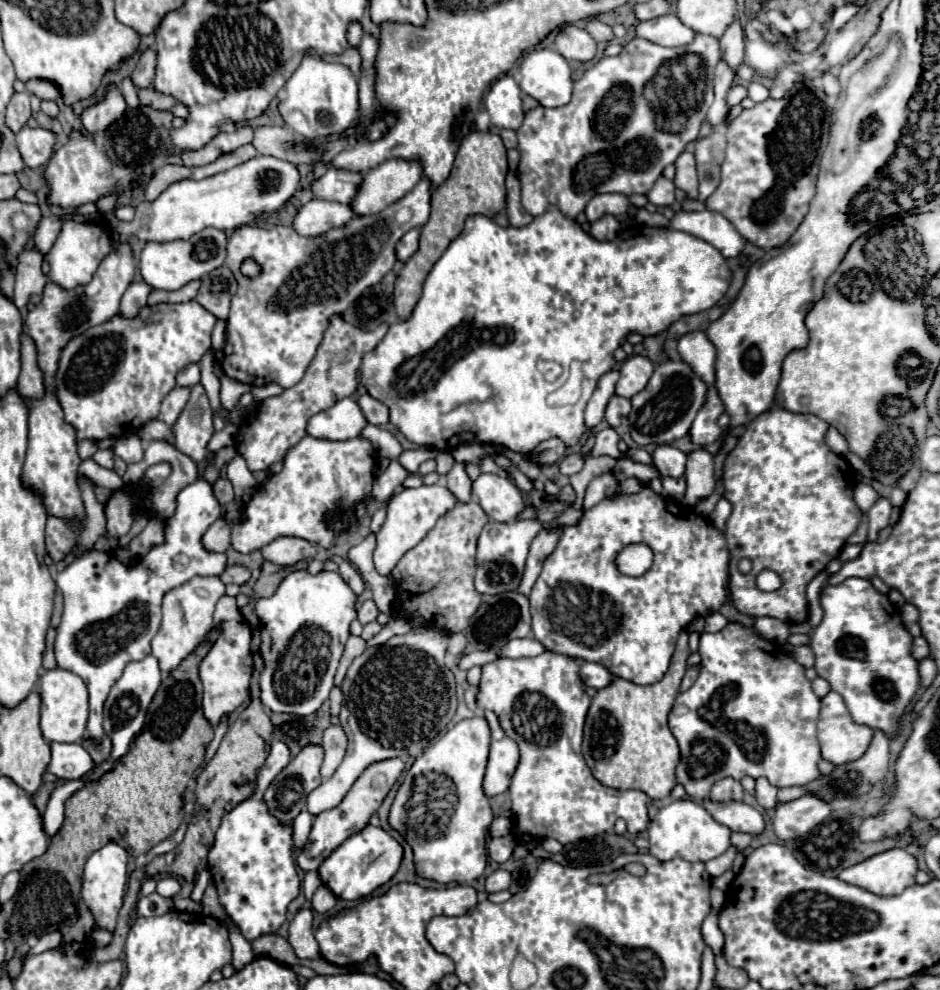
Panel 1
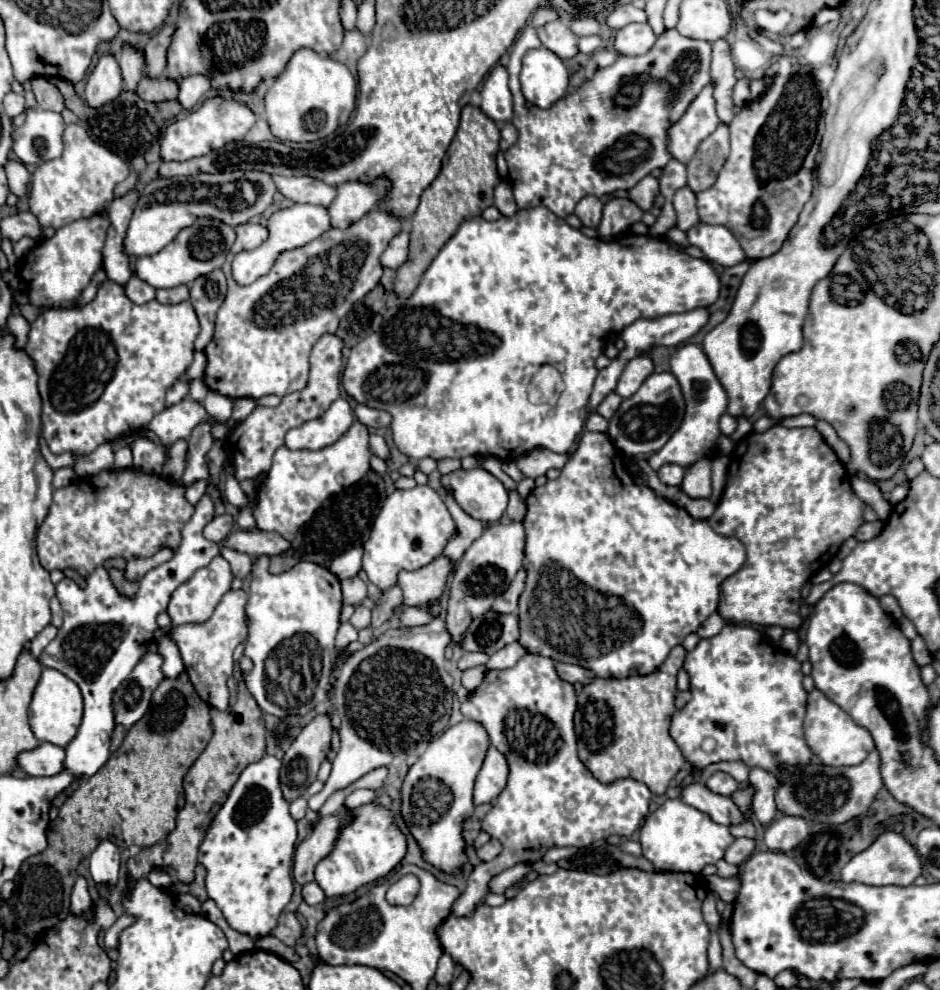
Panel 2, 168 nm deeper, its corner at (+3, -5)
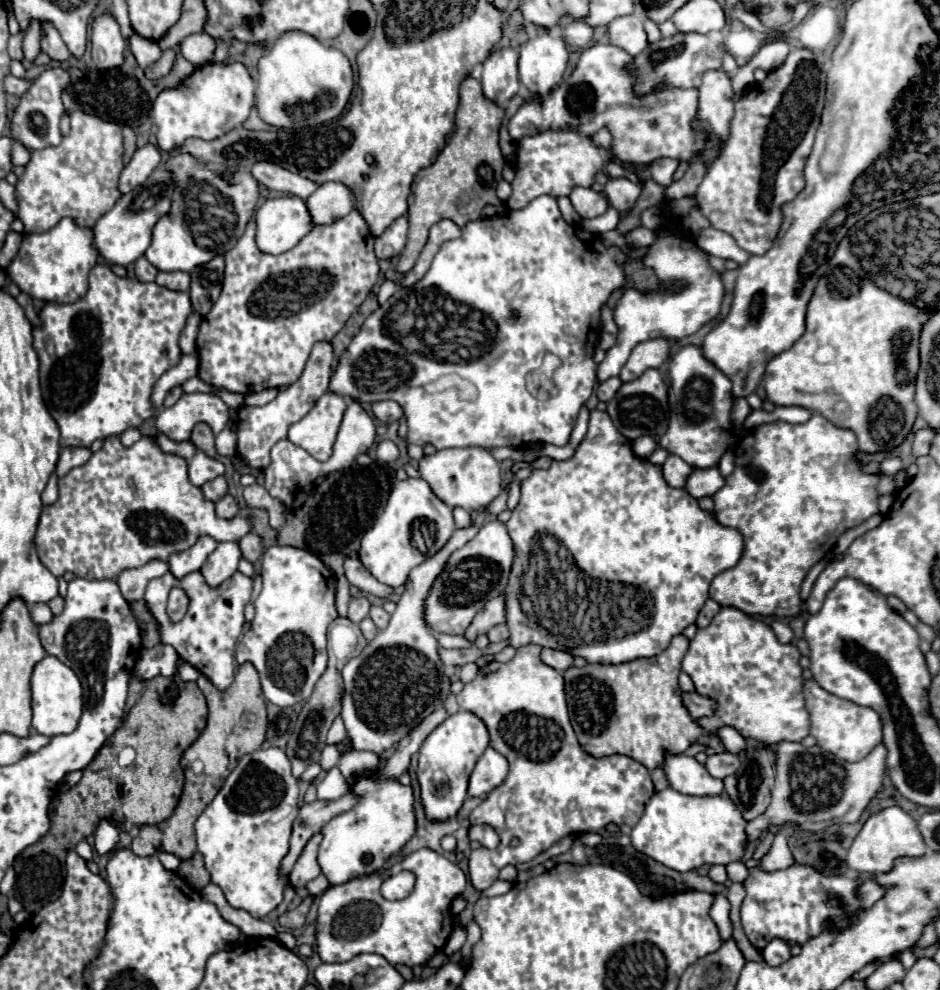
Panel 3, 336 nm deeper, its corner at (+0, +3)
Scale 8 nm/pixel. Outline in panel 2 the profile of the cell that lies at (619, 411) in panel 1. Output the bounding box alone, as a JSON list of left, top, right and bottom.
[597,392,623,420]

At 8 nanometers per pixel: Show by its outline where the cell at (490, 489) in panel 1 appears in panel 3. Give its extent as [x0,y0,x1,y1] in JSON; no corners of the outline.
[418,448,502,512]

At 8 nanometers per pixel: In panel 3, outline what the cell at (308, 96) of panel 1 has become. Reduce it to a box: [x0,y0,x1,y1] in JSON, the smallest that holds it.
[256,32,354,128]

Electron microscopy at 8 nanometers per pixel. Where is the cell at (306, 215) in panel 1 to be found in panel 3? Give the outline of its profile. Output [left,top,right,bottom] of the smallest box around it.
[256,196,312,254]

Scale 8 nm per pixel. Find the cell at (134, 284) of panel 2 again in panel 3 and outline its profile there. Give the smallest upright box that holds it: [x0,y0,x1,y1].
[134,256,158,282]

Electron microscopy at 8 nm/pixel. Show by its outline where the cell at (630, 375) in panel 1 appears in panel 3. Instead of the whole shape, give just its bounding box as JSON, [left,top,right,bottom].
[620,338,670,382]

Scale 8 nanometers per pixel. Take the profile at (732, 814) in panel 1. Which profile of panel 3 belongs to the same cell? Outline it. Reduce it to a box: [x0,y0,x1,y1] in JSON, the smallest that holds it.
[662,754,724,796]

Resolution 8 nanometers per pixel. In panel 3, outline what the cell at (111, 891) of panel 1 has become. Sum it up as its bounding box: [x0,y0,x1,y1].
[96,820,118,854]

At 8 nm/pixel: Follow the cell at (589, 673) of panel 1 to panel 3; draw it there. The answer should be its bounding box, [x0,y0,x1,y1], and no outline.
[540,648,572,672]

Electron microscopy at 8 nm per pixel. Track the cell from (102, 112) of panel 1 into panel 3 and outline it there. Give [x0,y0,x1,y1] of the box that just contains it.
[92,14,126,68]

